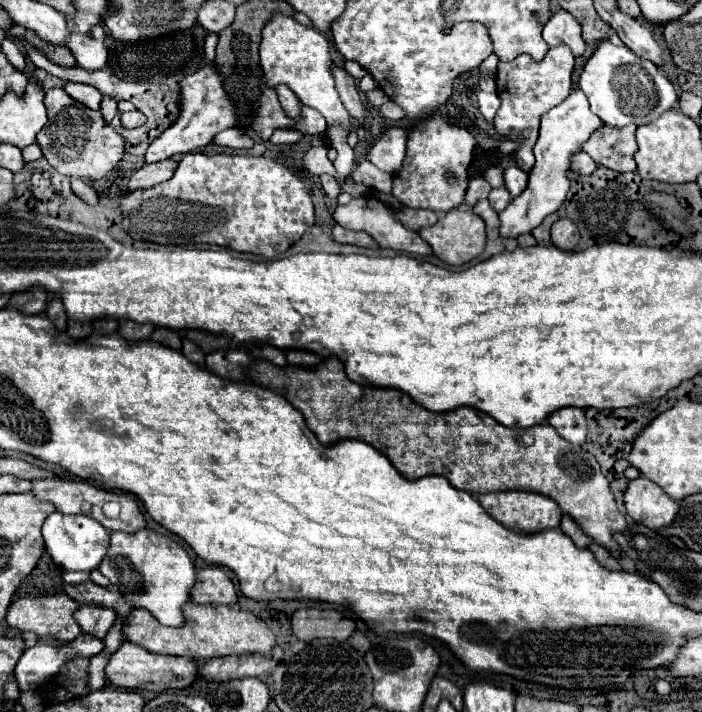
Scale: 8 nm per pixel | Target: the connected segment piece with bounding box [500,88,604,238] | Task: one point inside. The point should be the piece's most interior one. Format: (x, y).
(564, 128)

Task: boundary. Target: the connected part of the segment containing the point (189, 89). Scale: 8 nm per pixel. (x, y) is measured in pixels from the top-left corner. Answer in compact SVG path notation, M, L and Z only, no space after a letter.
M212 64L202 66L192 76L186 76L180 88L182 88L182 112L178 120L148 146L144 156L146 164L166 160L176 154L188 154L200 150L208 146L218 132L234 126L234 104L226 100L226 94L222 92L222 80L218 80L218 72L214 72Z

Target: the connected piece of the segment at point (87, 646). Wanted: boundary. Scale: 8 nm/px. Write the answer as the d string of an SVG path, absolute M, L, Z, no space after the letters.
M80 634L72 642L58 642L58 644L48 644L38 640L34 646L30 646L22 658L16 664L16 682L20 692L26 690L36 690L42 686L46 680L52 680L58 676L60 668L78 658L92 658L98 652L102 652L104 642L86 634Z

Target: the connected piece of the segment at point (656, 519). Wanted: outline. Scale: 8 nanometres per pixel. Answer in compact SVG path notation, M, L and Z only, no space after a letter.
M648 478L630 480L624 492L624 506L636 522L652 530L670 526L678 514L678 502Z

